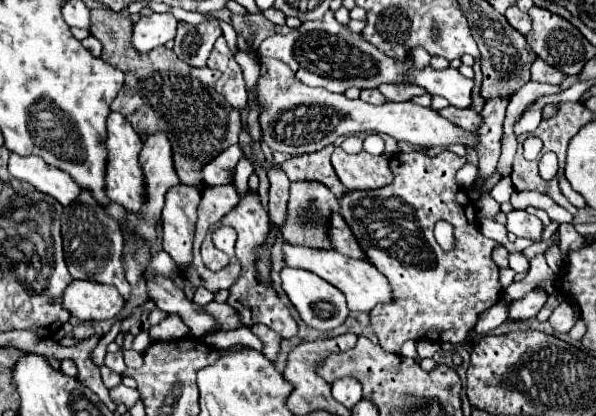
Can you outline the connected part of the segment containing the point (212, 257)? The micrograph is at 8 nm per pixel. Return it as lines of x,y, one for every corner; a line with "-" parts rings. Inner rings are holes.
212,233
206,235
206,239
204,239
204,243
202,243
201,257
203,263
210,270
219,271
228,264
228,256
214,247
214,243
212,243

